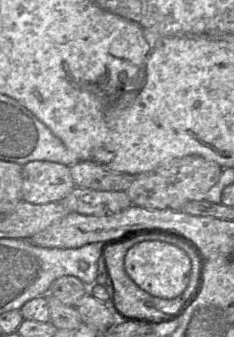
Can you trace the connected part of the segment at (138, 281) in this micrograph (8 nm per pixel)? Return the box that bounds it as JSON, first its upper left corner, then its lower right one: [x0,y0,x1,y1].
[124,241,193,299]

